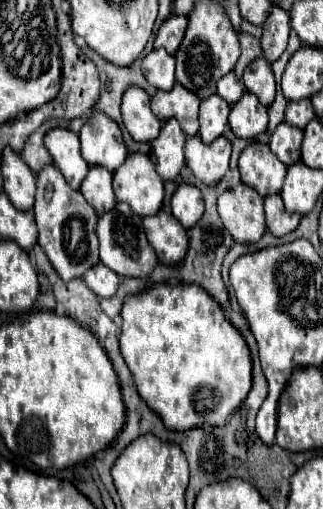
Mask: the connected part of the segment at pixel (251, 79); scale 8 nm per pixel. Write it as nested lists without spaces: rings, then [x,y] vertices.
[[[258,57],[254,59],[246,71],[244,71],[244,85],[250,93],[254,93],[262,105],[270,105],[274,101],[274,95],[276,95],[276,81],[274,81],[274,75],[272,75],[272,69],[270,69],[270,63],[264,59],[264,57]]]

